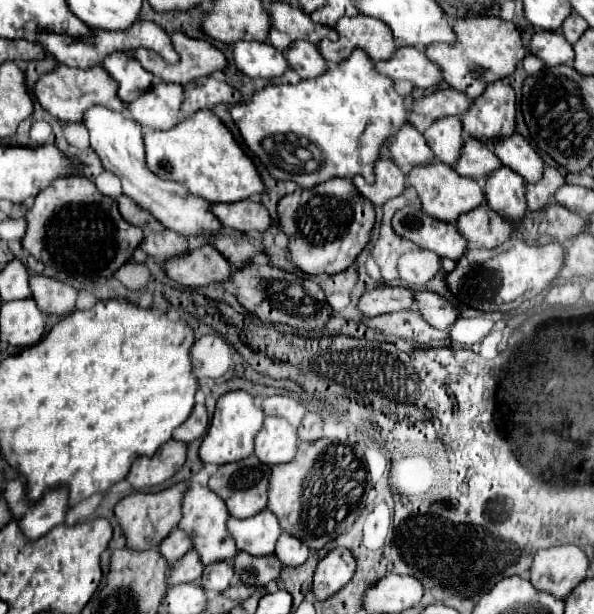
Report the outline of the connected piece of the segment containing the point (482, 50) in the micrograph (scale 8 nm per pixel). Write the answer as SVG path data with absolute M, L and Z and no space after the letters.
M471 17L457 19L453 23L457 41L455 43L433 43L427 47L427 57L443 69L443 79L457 91L477 99L491 83L509 77L517 63L523 61L531 51L521 43L521 31L511 21L499 17Z

